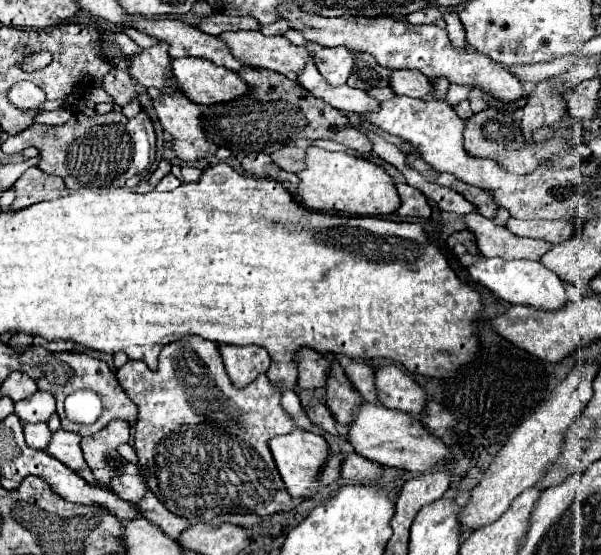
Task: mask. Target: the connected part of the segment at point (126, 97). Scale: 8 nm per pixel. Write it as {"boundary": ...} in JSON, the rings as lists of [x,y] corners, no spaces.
{"boundary":[[[114,67],[104,77],[104,91],[110,93],[120,107],[128,105],[134,97],[138,97],[138,91],[136,91],[136,85],[134,85],[132,77],[128,75],[128,71],[124,71],[120,67]]]}

